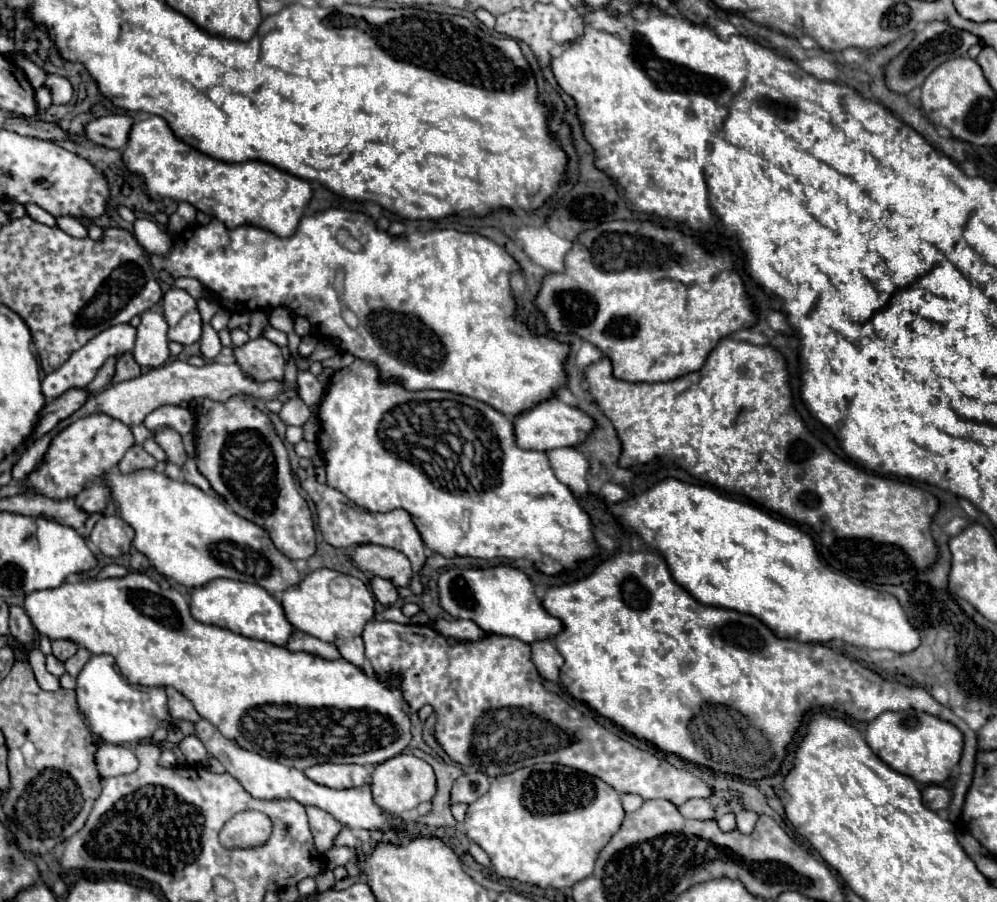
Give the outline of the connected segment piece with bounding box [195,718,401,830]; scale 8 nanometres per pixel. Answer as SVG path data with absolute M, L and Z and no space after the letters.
M203 718L195 722L195 734L199 736L199 740L203 740L203 746L207 748L207 752L211 756L215 756L223 764L223 768L231 776L235 776L243 784L243 788L251 796L255 796L255 798L293 798L293 800L299 800L303 806L315 804L317 808L323 808L325 812L335 816L343 826L349 826L349 828L391 830L393 826L397 826L401 822L399 816L385 816L383 814L383 810L371 800L369 786L347 788L347 790L333 790L333 788L315 784L313 780L309 780L297 768L287 768L285 764L279 764L277 760L263 758L257 752L251 752L251 750L245 750L245 748L237 746L235 740L225 738L211 722L207 722Z

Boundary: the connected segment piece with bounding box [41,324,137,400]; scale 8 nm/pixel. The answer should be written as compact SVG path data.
M117 324L117 326L111 326L103 332L99 332L95 338L91 338L83 348L79 348L77 352L71 354L71 358L59 368L59 370L53 370L51 374L45 376L45 380L41 382L41 390L43 390L43 396L47 400L53 400L57 396L61 396L65 390L77 386L77 388L85 388L93 378L95 374L99 372L99 368L103 366L103 362L109 358L109 356L121 356L123 352L131 350L133 344L135 344L135 334L137 330L131 326L131 324Z

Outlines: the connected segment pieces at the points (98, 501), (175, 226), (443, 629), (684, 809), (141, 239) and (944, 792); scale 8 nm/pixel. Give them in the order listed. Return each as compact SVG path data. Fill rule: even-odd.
M101 478L101 480L95 482L95 486L83 490L75 500L77 500L77 506L79 506L81 510L93 514L93 512L103 510L103 508L113 500L113 496L111 496L111 488L109 488L109 486L105 484L105 480Z
M179 202L179 208L175 214L169 216L169 224L167 224L167 230L171 234L175 232L181 232L185 228L189 228L191 224L195 224L195 214L197 214L197 208L187 204L187 202Z
M439 618L439 620L433 622L433 626L445 638L463 640L463 642L479 642L485 636L485 632L473 620L445 620L445 618Z
M691 798L687 800L685 804L677 806L679 812L685 816L685 818L695 818L695 820L709 820L709 818L715 818L715 812L711 808L711 804L703 798Z
M143 218L137 220L135 222L135 236L137 236L137 242L149 254L155 254L155 256L167 256L173 248L171 236L151 220L143 220Z
M927 786L923 788L923 804L935 812L947 810L949 802L951 802L951 792L943 786Z

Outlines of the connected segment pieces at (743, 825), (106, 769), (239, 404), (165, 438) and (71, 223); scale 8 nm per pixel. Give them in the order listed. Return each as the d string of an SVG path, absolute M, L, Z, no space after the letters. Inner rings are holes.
M741 810L741 812L735 814L735 818L737 818L737 828L739 828L739 832L751 832L759 816L757 816L755 812L751 812L751 810Z
M101 744L99 752L95 754L95 762L101 778L129 774L135 772L139 766L133 748L125 744Z
M231 396L227 402L203 400L197 412L195 438L197 468L227 506L263 528L273 544L291 560L311 558L315 554L313 518L307 502L297 492L287 448L269 416L243 396Z
M165 426L165 428L159 428L155 434L153 434L153 440L167 452L167 456L169 456L169 462L173 462L173 464L177 464L177 466L181 466L183 462L185 462L185 450L183 450L183 442L181 442L181 436L173 430L173 428L169 428L169 426Z
M63 216L63 218L55 218L57 224L59 224L59 228L63 230L63 232L67 232L69 236L75 236L75 238L87 238L87 228L79 222L79 220L75 220L75 218L71 218L71 216Z

